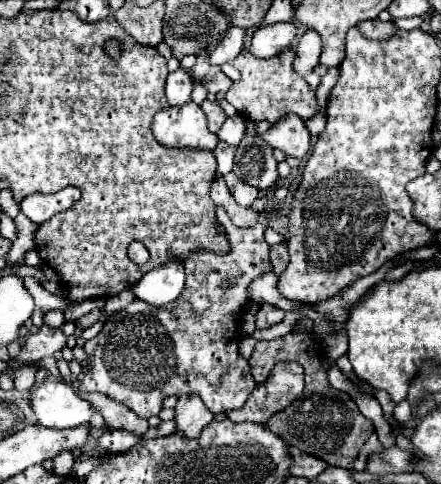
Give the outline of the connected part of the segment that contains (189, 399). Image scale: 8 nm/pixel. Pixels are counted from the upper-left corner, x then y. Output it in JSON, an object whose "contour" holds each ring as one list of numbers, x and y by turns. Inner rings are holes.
{"contour":[[182,396,176,404,176,432,184,438,198,438,202,428,214,420,214,414,206,410,206,404,198,396]]}

